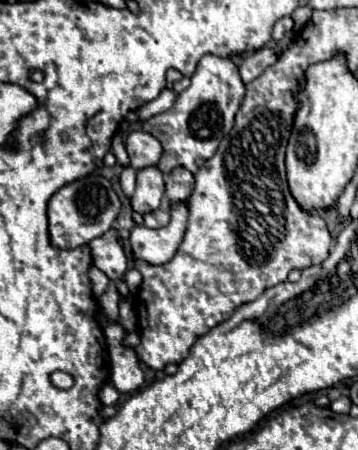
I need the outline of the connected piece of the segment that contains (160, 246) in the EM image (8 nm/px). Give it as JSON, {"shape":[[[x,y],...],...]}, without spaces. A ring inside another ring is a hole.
{"shape":[[[172,205],[170,207],[170,223],[162,229],[148,229],[148,227],[134,227],[130,231],[130,247],[136,259],[146,261],[150,265],[164,265],[170,261],[178,245],[182,243],[184,231],[186,231],[186,219],[188,219],[188,207]]]}

